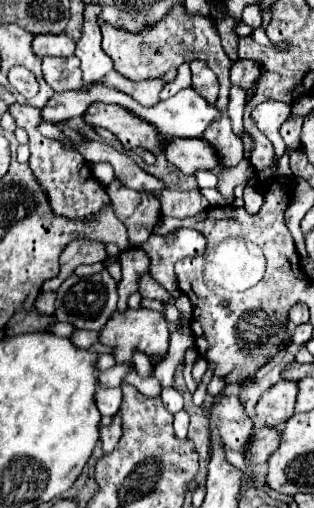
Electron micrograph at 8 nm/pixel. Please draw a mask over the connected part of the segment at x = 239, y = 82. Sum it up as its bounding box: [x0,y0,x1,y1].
[230,60,260,88]

